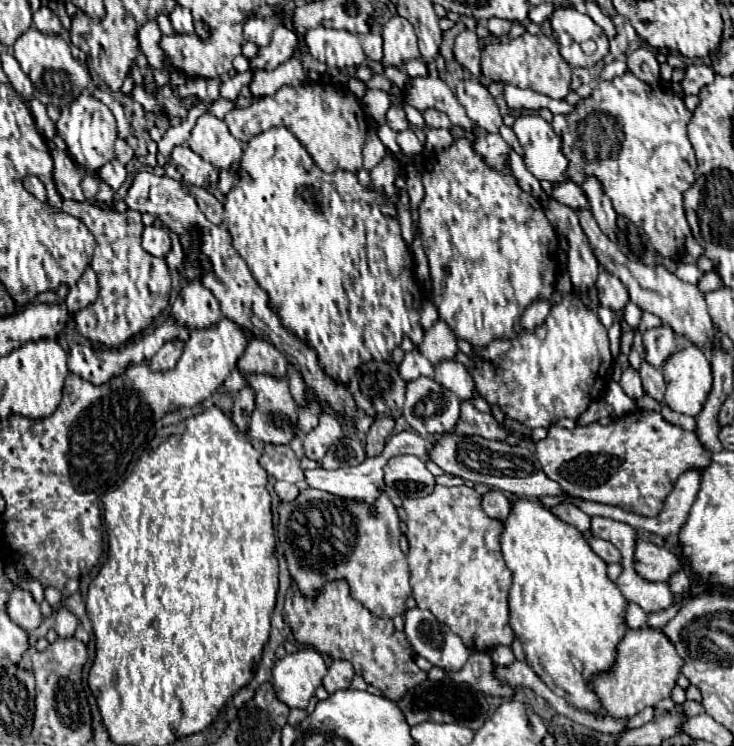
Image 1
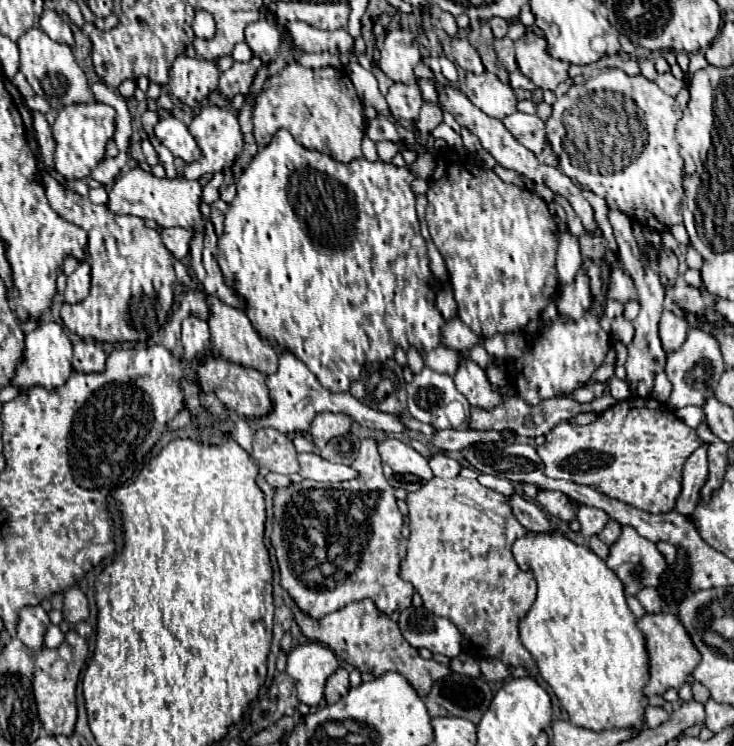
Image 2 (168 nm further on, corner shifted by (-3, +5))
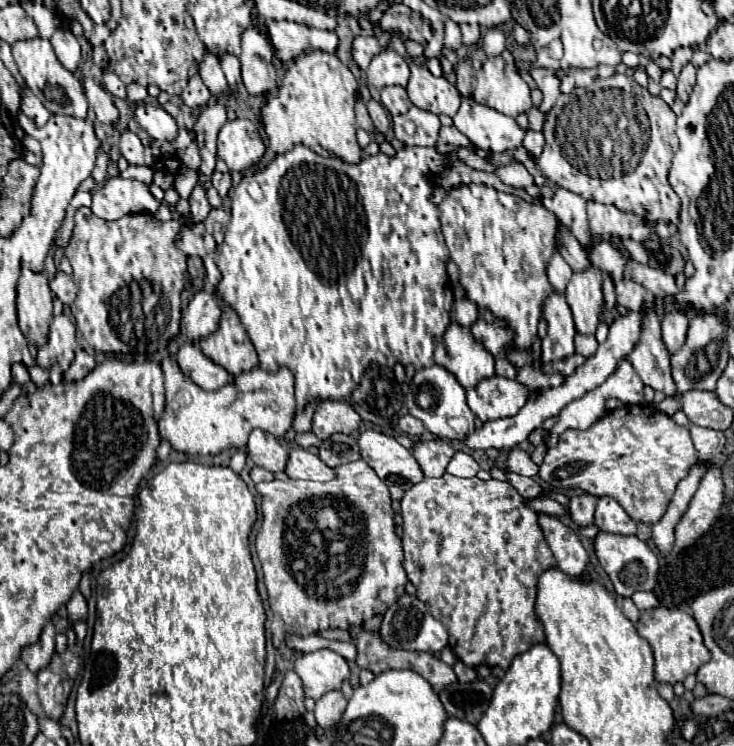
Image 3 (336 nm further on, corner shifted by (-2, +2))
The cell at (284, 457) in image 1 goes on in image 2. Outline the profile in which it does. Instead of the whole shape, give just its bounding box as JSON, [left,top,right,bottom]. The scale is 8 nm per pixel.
[251,427,299,475]

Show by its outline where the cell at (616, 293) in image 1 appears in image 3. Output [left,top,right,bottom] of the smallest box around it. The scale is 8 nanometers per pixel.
[614,276,650,310]

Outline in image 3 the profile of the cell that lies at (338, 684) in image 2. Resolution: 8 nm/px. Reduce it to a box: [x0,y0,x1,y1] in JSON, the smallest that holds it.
[314,690,346,728]

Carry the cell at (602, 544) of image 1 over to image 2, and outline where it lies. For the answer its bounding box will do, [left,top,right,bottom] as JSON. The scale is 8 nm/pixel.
[599,519,621,545]

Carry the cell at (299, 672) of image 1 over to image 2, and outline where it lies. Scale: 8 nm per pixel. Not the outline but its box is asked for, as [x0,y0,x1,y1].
[287,641,339,707]

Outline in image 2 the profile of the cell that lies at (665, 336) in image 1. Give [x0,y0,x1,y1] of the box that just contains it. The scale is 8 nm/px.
[659,309,687,353]

